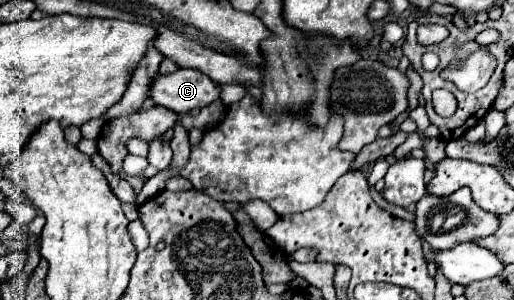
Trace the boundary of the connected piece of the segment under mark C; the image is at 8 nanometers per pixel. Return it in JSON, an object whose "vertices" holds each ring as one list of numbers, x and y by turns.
{"vertices":[[179,68,173,74,157,74,151,86,151,100,177,114,199,112,219,100,221,88,199,70]]}

